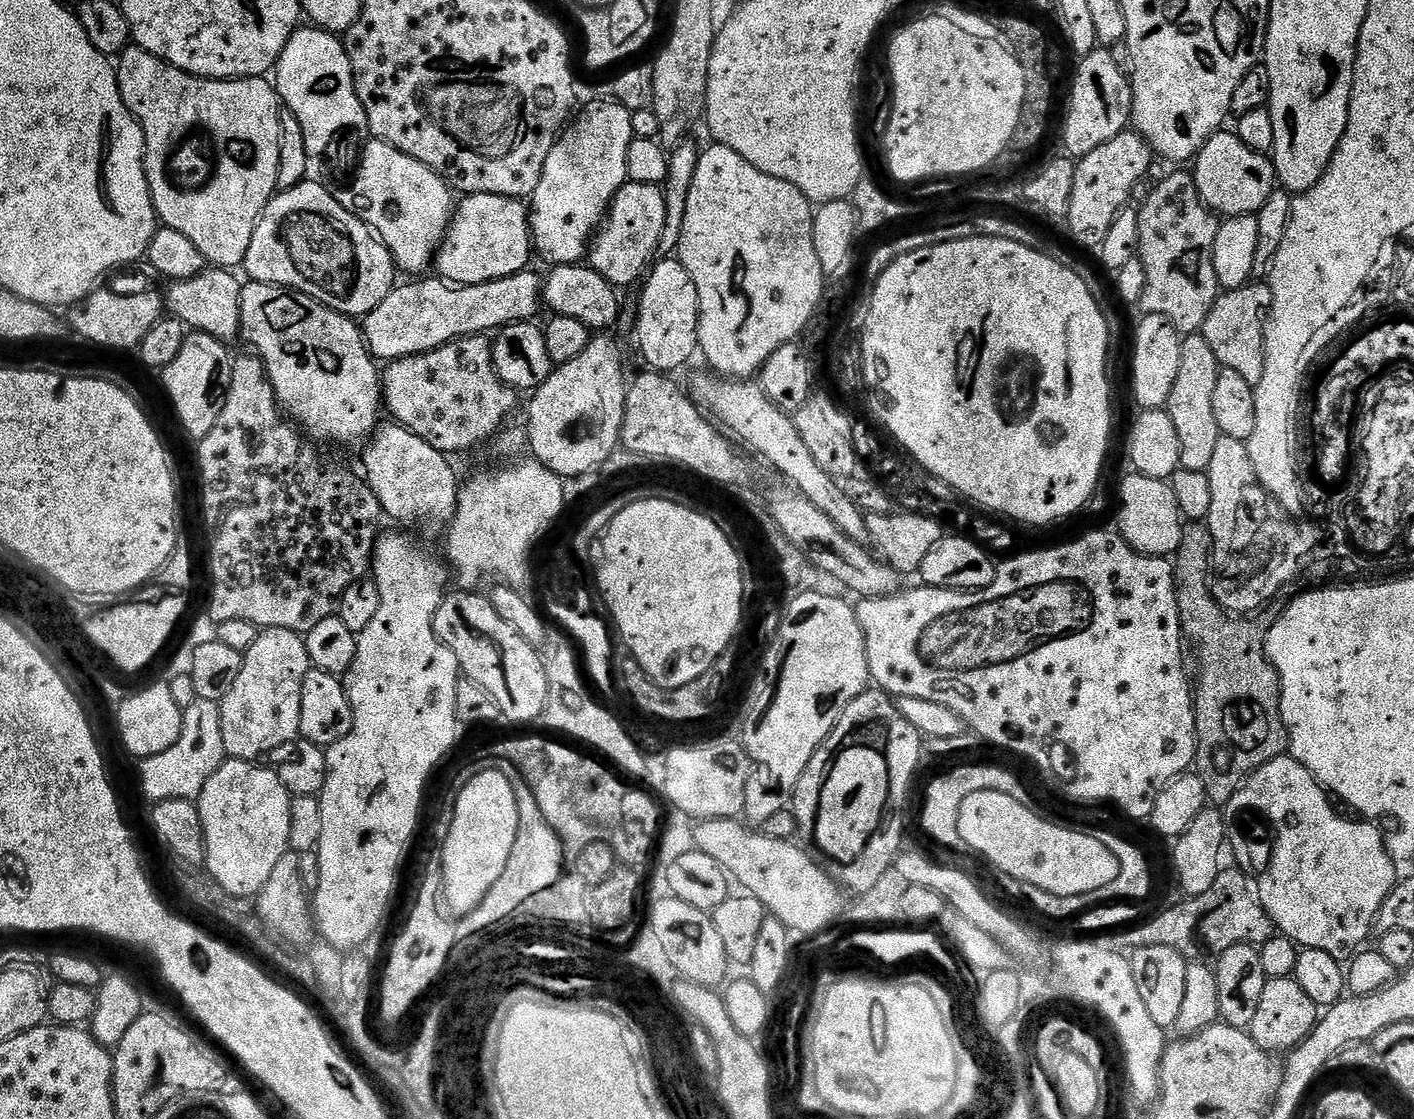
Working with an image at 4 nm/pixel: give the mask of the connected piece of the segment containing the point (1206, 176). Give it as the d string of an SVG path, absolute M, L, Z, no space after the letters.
M1232 130L1215 132L1196 153L1195 164L1198 194L1207 208L1224 218L1253 215L1278 187L1276 166L1271 159L1265 153L1250 150Z

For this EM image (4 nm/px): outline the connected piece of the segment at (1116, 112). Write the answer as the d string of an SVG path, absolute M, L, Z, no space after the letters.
M1097 50L1083 57L1076 68L1076 77L1072 80L1072 93L1068 96L1068 113L1064 116L1064 148L1069 157L1079 158L1098 150L1102 142L1110 142L1119 132L1129 127L1132 119L1132 85L1129 77L1118 70L1111 51Z

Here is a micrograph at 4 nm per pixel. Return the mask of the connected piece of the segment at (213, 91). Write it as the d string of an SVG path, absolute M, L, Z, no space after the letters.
M129 46L120 53L118 63L115 65L118 86L122 94L122 102L132 112L132 116L142 126L144 135L144 173L148 179L148 189L152 195L152 205L156 208L159 223L166 228L173 228L185 235L200 251L209 265L236 270L243 265L246 254L250 250L250 242L254 238L254 230L258 226L260 216L266 206L276 195L278 189L278 134L280 133L280 97L276 89L267 79L251 76L245 80L207 80L205 76L192 76L189 72L178 70L165 60L160 60L146 50Z

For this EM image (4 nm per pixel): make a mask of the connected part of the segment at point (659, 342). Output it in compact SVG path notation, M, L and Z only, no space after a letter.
M660 258L651 265L650 271L643 277L644 289L640 292L640 309L636 312L636 344L644 355L649 369L665 374L676 374L676 371L691 358L697 355L700 342L700 303L698 302L698 286L694 286L694 278L676 258Z

